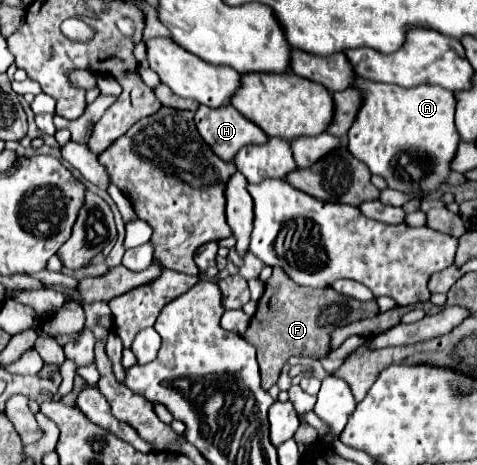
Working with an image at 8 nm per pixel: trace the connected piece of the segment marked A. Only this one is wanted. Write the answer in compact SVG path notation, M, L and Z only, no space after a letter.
M359 78L355 88L363 90L363 106L347 134L349 138L349 152L367 164L371 174L381 176L389 188L405 192L405 194L417 194L421 200L429 198L451 174L451 160L457 154L459 146L459 136L455 130L455 94L441 88L441 86L431 86L423 84L419 88L401 88L395 84L377 84Z

